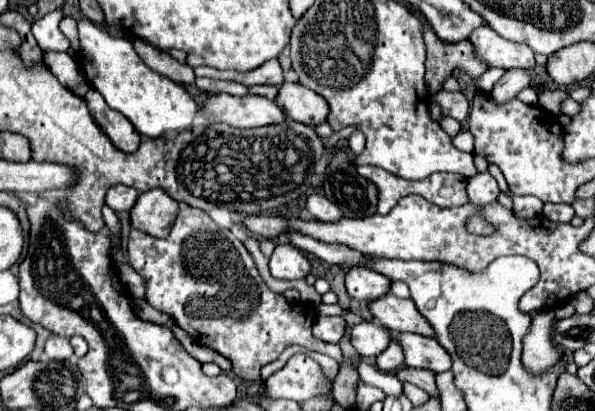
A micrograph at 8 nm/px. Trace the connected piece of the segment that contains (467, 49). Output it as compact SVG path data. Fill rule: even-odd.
M423 23L423 39L427 47L427 73L425 73L425 83L431 93L441 89L441 83L447 75L453 71L473 71L473 75L481 75L485 71L485 65L473 57L473 47L469 41L459 41L459 43L447 43L441 41L429 23Z

